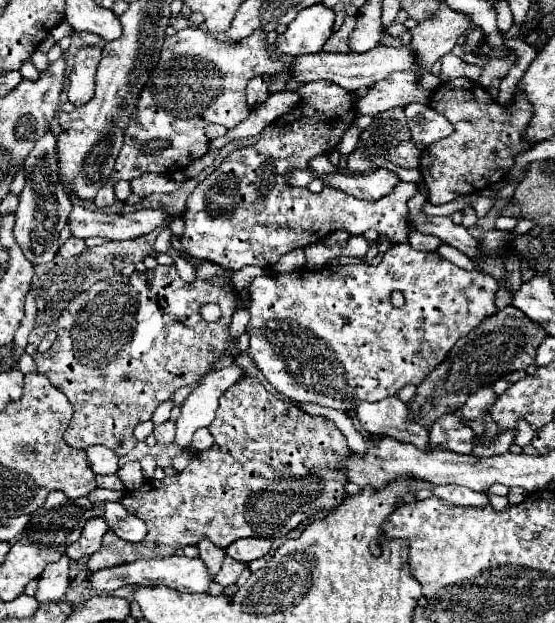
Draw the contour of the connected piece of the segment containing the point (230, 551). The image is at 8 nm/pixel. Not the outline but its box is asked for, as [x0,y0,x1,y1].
[225,538,271,562]

